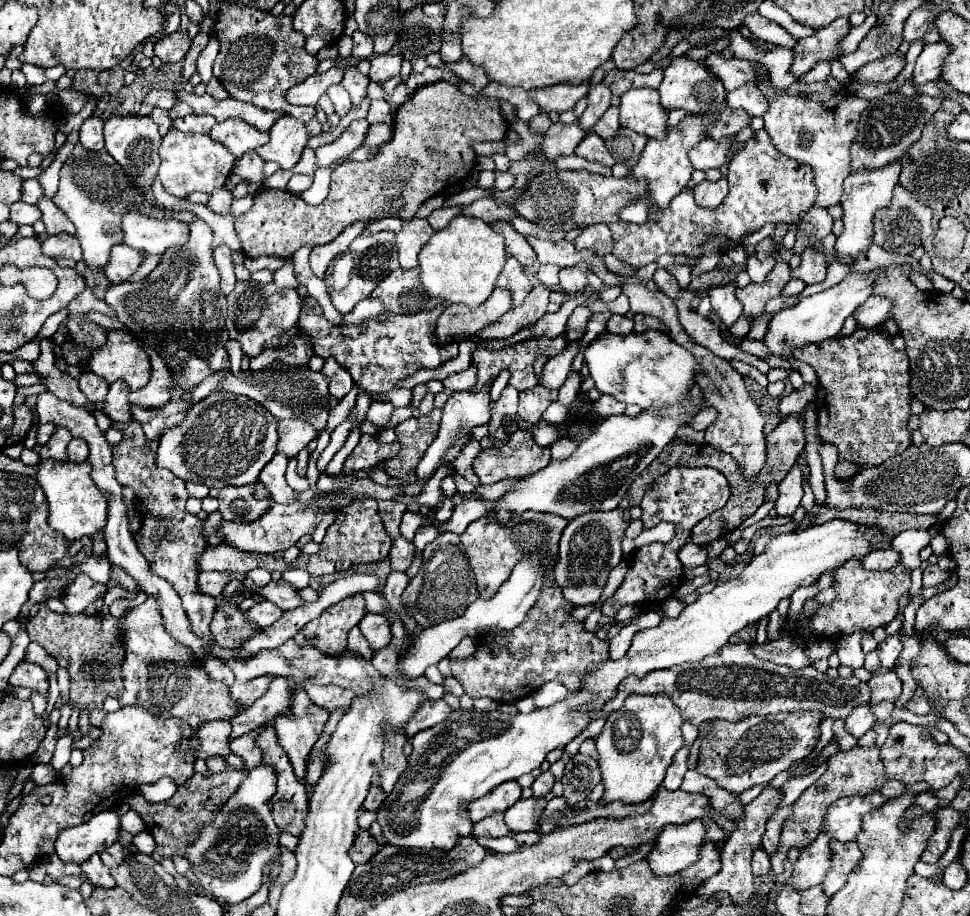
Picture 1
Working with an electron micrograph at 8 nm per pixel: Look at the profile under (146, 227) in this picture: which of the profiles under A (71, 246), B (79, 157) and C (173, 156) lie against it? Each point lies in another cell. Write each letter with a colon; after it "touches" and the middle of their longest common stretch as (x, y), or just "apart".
A: apart
B: touches (120, 225)
C: apart

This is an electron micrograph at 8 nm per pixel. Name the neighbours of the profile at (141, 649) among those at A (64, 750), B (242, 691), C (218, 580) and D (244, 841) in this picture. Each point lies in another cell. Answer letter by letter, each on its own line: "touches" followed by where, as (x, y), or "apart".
A: apart
B: touches (232, 699)
C: apart
D: apart

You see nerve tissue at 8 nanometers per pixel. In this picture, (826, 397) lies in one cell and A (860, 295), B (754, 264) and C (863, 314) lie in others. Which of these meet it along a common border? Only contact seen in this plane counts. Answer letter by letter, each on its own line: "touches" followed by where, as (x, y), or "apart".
A: touches (812, 343)
B: apart
C: touches (868, 327)

